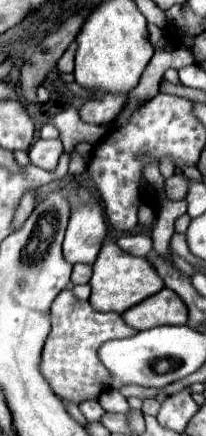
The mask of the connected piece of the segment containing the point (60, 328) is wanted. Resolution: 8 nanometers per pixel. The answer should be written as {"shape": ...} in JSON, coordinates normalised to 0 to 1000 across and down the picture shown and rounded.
{"shape":[[[311,663],[252,695],[252,759],[223,778],[204,805],[204,856],[252,883],[262,901],[340,924],[398,924],[427,915],[476,915],[476,906],[544,888],[544,860],[505,846],[505,833],[476,819],[476,800],[544,778],[602,778],[660,768],[621,750],[583,718],[485,718],[447,709],[427,690],[359,681],[340,663]]]}

